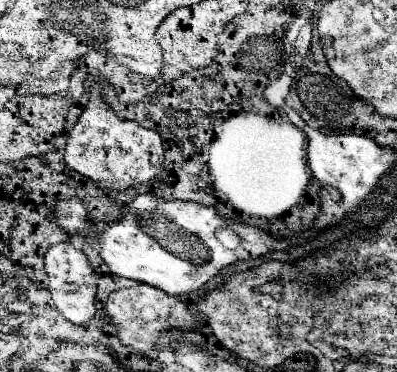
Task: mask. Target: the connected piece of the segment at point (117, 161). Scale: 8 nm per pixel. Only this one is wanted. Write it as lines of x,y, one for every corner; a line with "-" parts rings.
94,83
90,87
90,99
82,115
68,133
64,161
70,169
90,177
100,189
104,189
104,193
124,191
128,187
154,179
162,171
164,147
156,131
144,129
140,123
124,119
116,111
112,111
102,97
102,85

